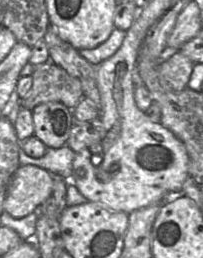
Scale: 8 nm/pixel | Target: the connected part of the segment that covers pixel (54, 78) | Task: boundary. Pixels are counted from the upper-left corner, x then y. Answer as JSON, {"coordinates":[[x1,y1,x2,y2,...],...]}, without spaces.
{"coordinates":[[52,62,36,65,31,76,32,87,21,99,21,108,32,111,41,103,60,102,74,109,84,97,80,81]]}

